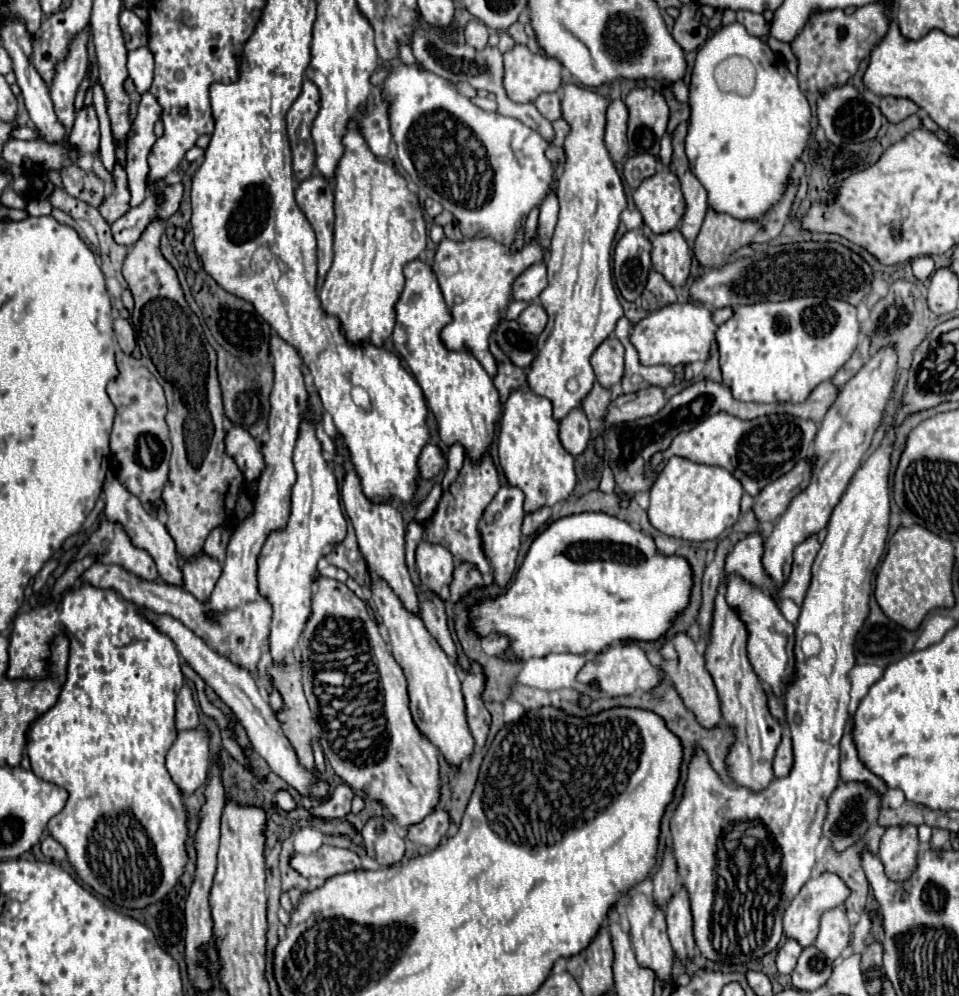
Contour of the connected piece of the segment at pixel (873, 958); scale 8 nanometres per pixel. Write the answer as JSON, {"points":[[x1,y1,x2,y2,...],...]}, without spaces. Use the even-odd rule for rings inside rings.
{"points":[[870,944,862,956,862,970,870,968,872,964,876,966,882,966,882,944]]}

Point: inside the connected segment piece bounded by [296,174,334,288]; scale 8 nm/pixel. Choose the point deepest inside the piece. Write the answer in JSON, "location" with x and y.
{"location":[314,196]}

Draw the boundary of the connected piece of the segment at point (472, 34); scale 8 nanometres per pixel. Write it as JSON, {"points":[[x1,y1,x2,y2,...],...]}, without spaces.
{"points":[[470,20,464,26,464,36,466,36,466,44,476,48,476,50,480,50,488,44,488,28,480,20]]}

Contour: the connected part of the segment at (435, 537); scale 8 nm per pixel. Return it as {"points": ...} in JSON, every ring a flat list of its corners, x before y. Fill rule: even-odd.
{"points":[[486,454,478,464,470,464,470,460,466,458,458,478,442,494,434,516,424,524,426,526,424,540,428,540,430,544,440,544,440,546,448,548,458,564,464,564,464,562,474,564,476,570,486,580,486,584,492,584,492,570,490,570,490,564,488,564,484,552,482,552,482,542,480,542,480,534,478,534,476,526,478,526,478,520,480,520,484,508,496,496,498,488,500,488,500,480,498,480,498,472,492,464,490,454]]}

